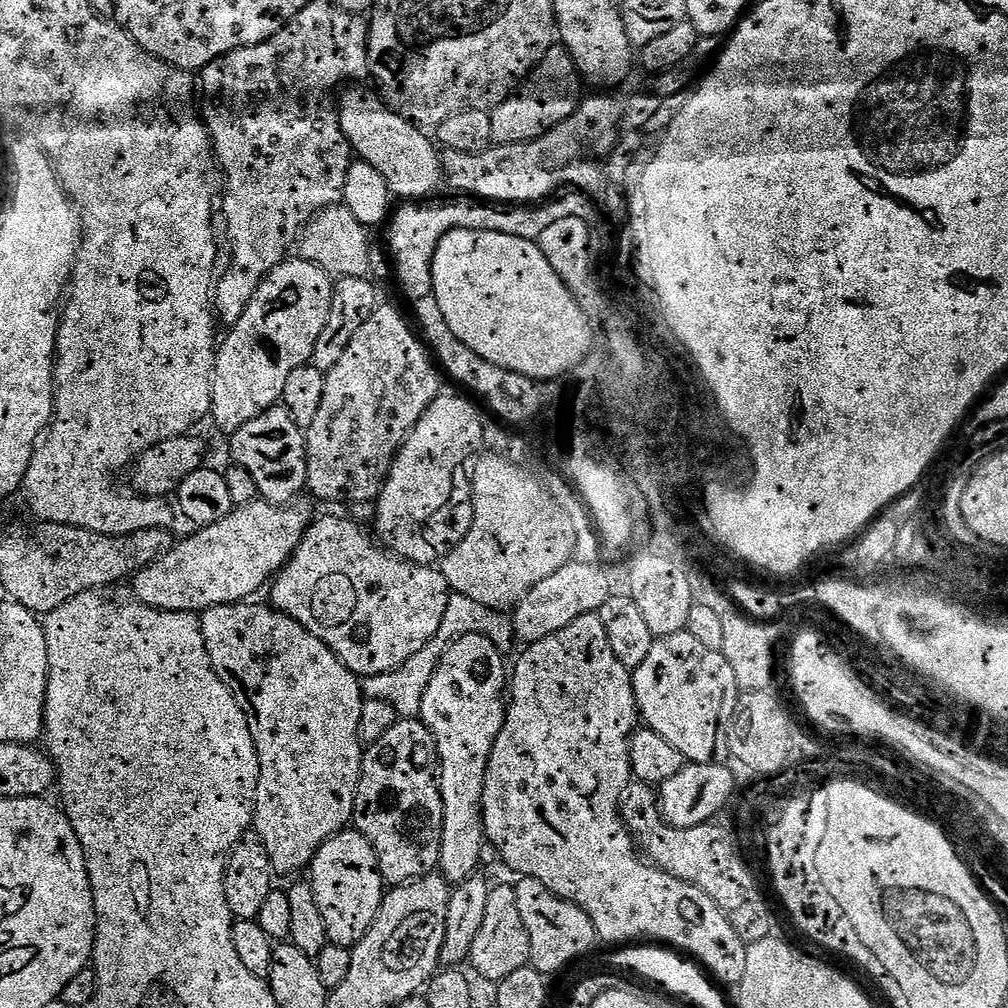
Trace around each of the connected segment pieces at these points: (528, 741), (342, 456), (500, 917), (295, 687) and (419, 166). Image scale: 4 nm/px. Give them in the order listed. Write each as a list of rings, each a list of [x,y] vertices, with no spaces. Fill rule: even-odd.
[[[598,614],[579,616],[574,622],[570,622],[570,626],[527,645],[523,650],[525,652],[521,654],[516,669],[513,667],[510,672],[510,699],[506,704],[504,725],[492,747],[484,779],[484,834],[487,843],[491,847],[493,844],[500,851],[501,858],[516,871],[516,874],[538,878],[538,882],[542,882],[546,890],[550,890],[555,896],[560,896],[572,904],[577,904],[590,918],[597,937],[601,941],[605,940],[608,944],[614,944],[612,946],[628,946],[633,942],[655,942],[657,945],[667,946],[669,949],[687,954],[693,961],[703,965],[720,984],[722,982],[739,986],[742,982],[742,974],[746,974],[748,945],[734,930],[734,926],[730,926],[730,922],[722,914],[720,907],[709,896],[702,894],[698,886],[674,878],[669,872],[663,872],[647,859],[636,860],[638,848],[632,839],[632,833],[624,824],[622,801],[624,792],[633,779],[629,743],[638,728],[638,709],[636,695],[632,689],[631,671],[626,666],[622,666],[622,662],[618,662],[610,646],[610,638],[606,634],[606,626],[602,618]]]
[[[381,303],[358,330],[358,334],[354,334],[346,341],[344,351],[327,369],[322,406],[318,406],[314,426],[306,430],[307,491],[313,492],[318,499],[333,500],[336,504],[364,504],[367,500],[375,501],[384,487],[384,481],[388,479],[388,470],[392,467],[401,444],[422,418],[424,411],[434,403],[437,396],[441,395],[441,373],[429,349],[422,343],[413,325],[409,324],[404,321],[404,316],[398,309]]]
[[[511,883],[500,884],[489,891],[486,902],[486,914],[481,929],[474,938],[470,965],[484,980],[499,982],[505,980],[514,970],[529,967],[530,938],[526,934],[526,926],[522,926],[522,914],[518,914],[518,898],[514,898],[514,887]]]
[[[241,602],[239,604],[223,604],[207,608],[205,612],[199,613],[200,632],[204,635],[204,645],[208,651],[208,657],[212,663],[216,677],[230,689],[240,708],[248,715],[248,735],[251,747],[256,747],[256,760],[260,763],[260,781],[256,784],[256,828],[255,835],[266,846],[266,850],[272,859],[273,873],[296,872],[299,868],[307,869],[316,852],[337,832],[345,831],[349,827],[356,801],[356,787],[360,781],[360,762],[362,759],[362,743],[360,744],[360,719],[364,716],[366,699],[361,692],[361,681],[356,673],[351,672],[339,658],[330,651],[328,647],[314,634],[310,634],[300,627],[297,620],[291,620],[284,613],[276,611],[275,608],[264,604],[252,604],[256,602]]]
[[[348,86],[339,93],[338,111],[340,117],[341,129],[345,137],[351,144],[351,151],[359,159],[366,161],[382,178],[386,178],[388,189],[393,197],[403,198],[408,202],[420,202],[435,190],[439,184],[442,184],[442,169],[440,166],[440,152],[437,145],[431,139],[423,136],[421,129],[410,120],[403,120],[397,112],[393,112],[383,99],[375,91],[367,92],[362,86]]]

